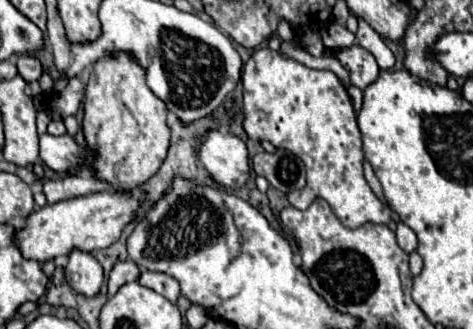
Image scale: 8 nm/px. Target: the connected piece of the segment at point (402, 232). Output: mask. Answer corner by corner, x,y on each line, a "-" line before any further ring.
392,212
392,219
398,225
395,234
397,234
399,246
401,246
403,250
407,250
407,252
413,252
413,250
417,248
417,236
415,236
415,232
413,232
409,226
405,226
395,212

